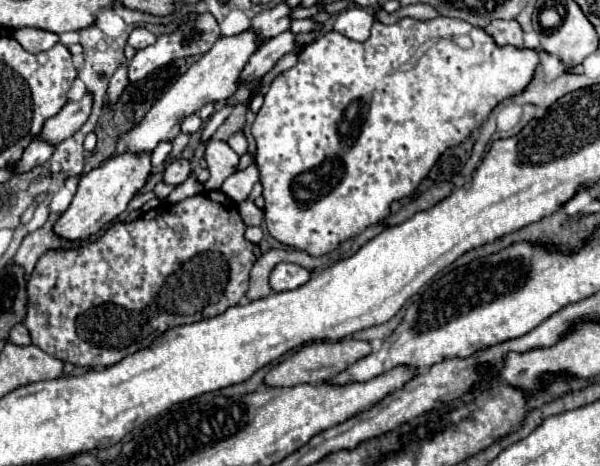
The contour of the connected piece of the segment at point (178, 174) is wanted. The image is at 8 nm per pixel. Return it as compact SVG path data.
M175 159L167 169L163 181L169 185L179 185L191 175L191 163L189 159Z

